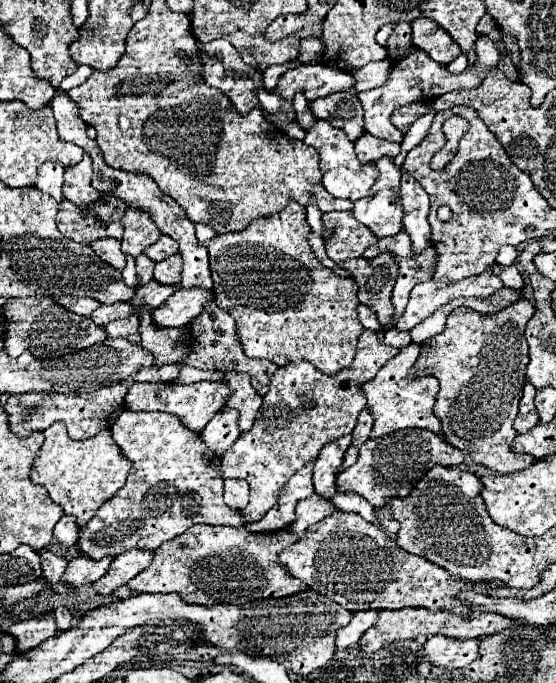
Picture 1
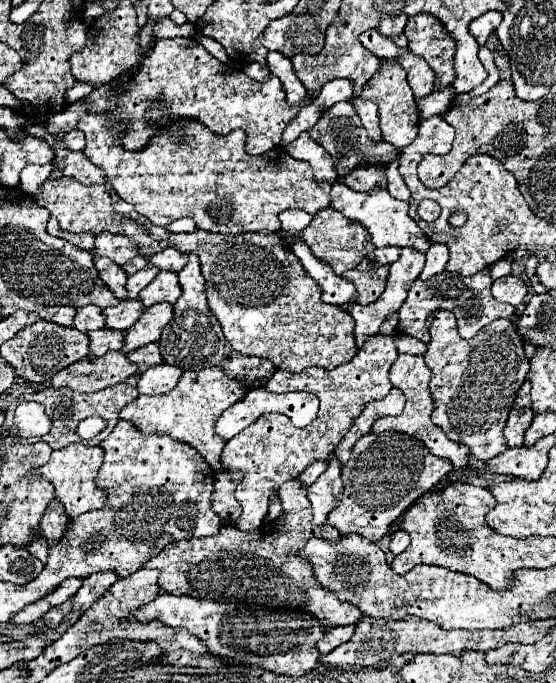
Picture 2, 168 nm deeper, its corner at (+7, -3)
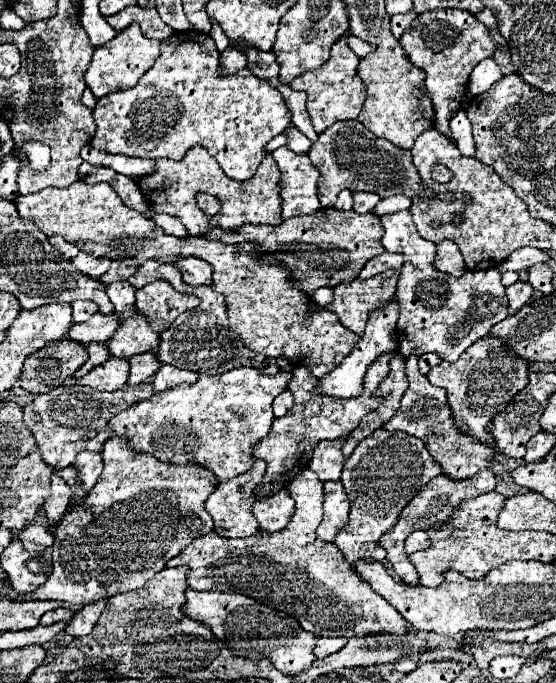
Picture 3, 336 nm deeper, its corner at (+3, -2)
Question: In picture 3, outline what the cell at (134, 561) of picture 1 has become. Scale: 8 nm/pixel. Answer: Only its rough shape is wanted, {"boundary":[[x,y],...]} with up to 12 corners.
{"boundary":[[106,598],[82,606],[64,630],[86,636],[106,608]]}

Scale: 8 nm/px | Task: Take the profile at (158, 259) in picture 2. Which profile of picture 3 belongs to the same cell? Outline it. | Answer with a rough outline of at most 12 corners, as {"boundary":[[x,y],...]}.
{"boundary":[[196,256],[178,258],[184,282],[212,284],[212,268]]}

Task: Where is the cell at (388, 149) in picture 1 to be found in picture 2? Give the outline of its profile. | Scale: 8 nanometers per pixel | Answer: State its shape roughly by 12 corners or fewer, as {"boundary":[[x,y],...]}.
{"boundary":[[362,165],[344,183],[360,193],[386,189],[386,169]]}

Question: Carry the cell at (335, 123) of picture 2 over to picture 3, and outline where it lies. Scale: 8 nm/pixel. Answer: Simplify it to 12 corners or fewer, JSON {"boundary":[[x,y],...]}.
{"boundary":[[358,120],[318,134],[308,152],[318,198],[340,190],[432,196],[402,150]]}

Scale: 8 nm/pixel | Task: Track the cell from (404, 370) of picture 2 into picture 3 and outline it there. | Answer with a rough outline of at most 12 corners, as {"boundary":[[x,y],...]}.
{"boundary":[[404,358],[410,386],[382,428],[426,442],[450,478],[472,476],[494,452],[450,424],[446,390]]}

